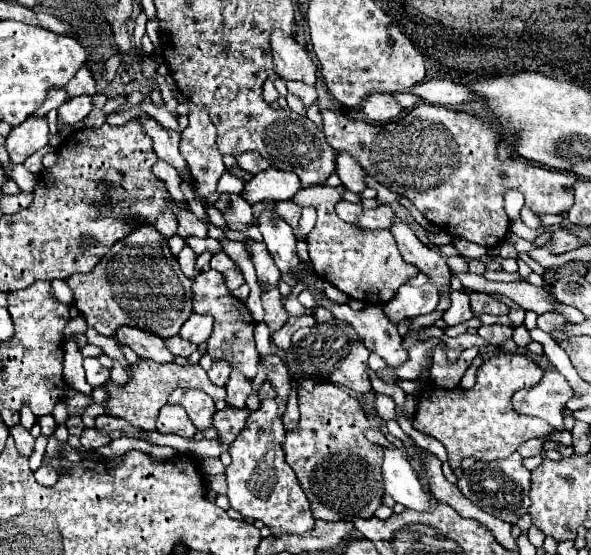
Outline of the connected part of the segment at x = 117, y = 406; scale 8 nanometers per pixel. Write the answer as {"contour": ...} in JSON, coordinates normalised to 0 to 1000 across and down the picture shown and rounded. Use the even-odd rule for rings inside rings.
{"contour":[[[237,645],[230,656],[220,659],[217,667],[217,688],[213,692],[196,692],[190,685],[183,685],[173,699],[183,706],[183,721],[176,724],[176,732],[157,728],[144,737],[139,757],[146,769],[156,771],[161,762],[162,750],[173,746],[186,746],[186,750],[200,750],[210,753],[213,760],[220,760],[230,771],[240,775],[264,775],[264,753],[271,735],[284,724],[284,714],[294,699],[335,701],[349,710],[355,710],[362,721],[379,721],[382,717],[382,703],[379,695],[365,695],[362,688],[355,688],[349,667],[338,656],[267,656],[247,645]]]}

